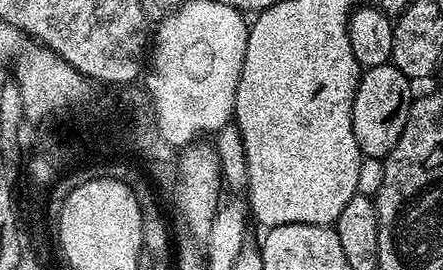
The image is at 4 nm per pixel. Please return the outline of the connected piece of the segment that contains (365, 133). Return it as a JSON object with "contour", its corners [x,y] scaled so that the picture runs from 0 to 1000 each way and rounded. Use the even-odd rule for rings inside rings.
{"contour":[[[885,230],[817,259],[792,404],[792,478],[822,585],[867,593],[883,552],[892,552],[901,507],[910,507],[910,478],[937,363],[932,322],[926,293],[901,270]]]}

